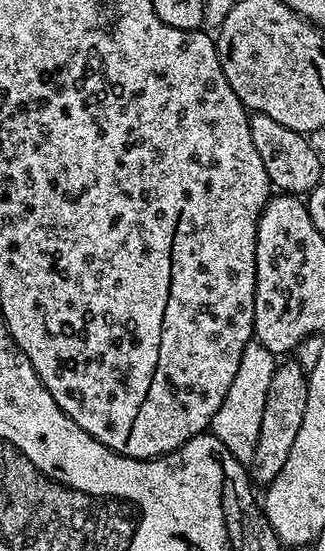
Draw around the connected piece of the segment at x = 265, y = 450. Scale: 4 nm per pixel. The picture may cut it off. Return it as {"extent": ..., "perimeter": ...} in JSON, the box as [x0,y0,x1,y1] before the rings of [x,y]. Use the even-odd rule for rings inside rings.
{"extent":[247,359,309,487],"perimeter":[[[293,359],[282,360],[275,375],[271,375],[271,387],[267,387],[267,403],[263,403],[263,419],[259,422],[259,440],[255,443],[255,455],[247,469],[250,478],[262,487],[272,485],[279,471],[283,471],[287,458],[291,456],[291,446],[299,435],[303,415],[307,411],[309,379],[306,366],[289,360]]]}

